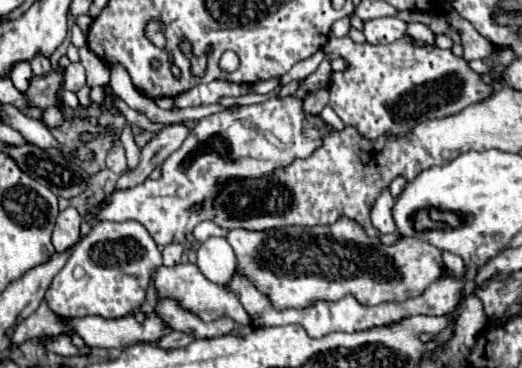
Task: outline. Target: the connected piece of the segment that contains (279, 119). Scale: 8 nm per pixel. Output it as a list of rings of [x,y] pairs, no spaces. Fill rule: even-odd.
[[[290,95],[290,97],[268,97],[264,103],[256,105],[242,105],[242,107],[230,107],[226,111],[214,113],[210,117],[204,117],[196,123],[196,127],[190,131],[190,135],[184,139],[182,147],[176,149],[164,163],[162,163],[162,177],[152,181],[146,179],[144,183],[136,185],[134,189],[116,191],[110,199],[106,199],[106,205],[100,209],[94,209],[94,215],[98,221],[138,221],[142,223],[152,239],[166,247],[170,243],[184,243],[186,235],[192,233],[194,237],[204,243],[208,237],[226,237],[224,227],[216,227],[212,219],[212,203],[216,199],[216,191],[220,191],[220,183],[228,183],[228,179],[260,179],[264,175],[270,175],[276,167],[286,167],[292,163],[292,159],[306,159],[320,147],[324,135],[332,131],[332,125],[328,125],[320,115],[308,115],[302,107],[302,99]]]

